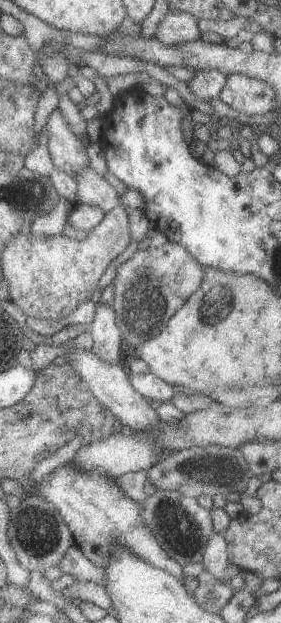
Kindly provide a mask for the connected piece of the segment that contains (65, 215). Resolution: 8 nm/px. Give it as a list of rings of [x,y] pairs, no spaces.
[[[62,198],[56,209],[48,215],[42,216],[32,223],[29,231],[36,238],[51,238],[62,235],[70,231],[69,219],[72,209],[76,208],[76,204],[69,199]]]

